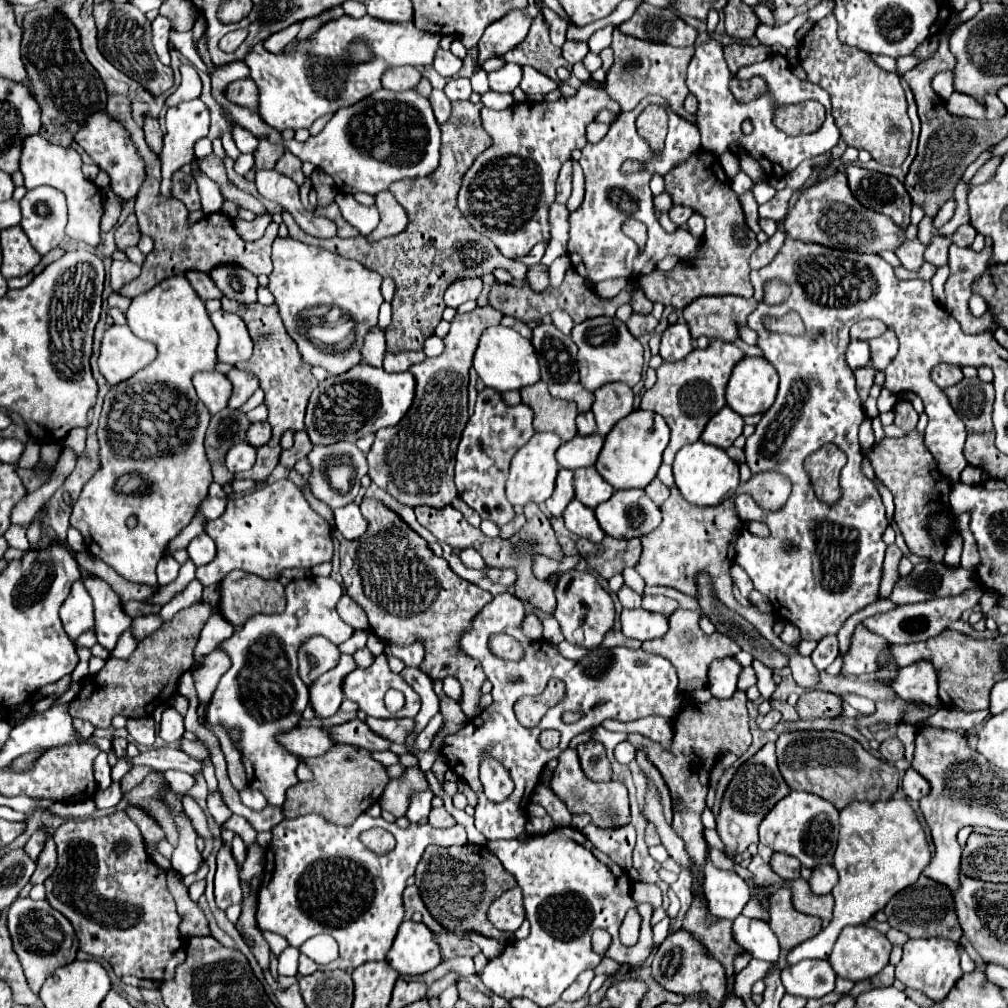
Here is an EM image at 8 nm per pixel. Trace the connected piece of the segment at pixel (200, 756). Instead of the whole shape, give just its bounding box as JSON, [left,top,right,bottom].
[180,738,210,760]

